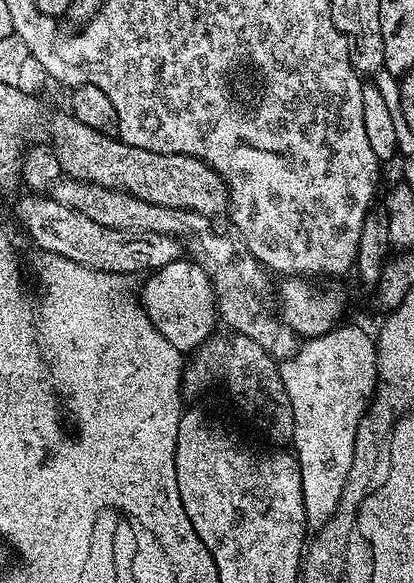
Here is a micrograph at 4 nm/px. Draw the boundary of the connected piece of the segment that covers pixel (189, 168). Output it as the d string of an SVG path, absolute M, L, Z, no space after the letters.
M36 94L28 108L32 108L36 116L28 116L28 120L32 120L32 128L24 128L24 136L20 136L20 140L26 140L29 146L51 145L65 177L86 180L100 188L129 192L146 202L192 211L205 218L220 216L223 212L225 215L229 211L226 182L197 156L154 154L150 150L138 150L138 146L130 146L125 140L107 136L78 122L71 111L55 112L47 108L44 100Z

